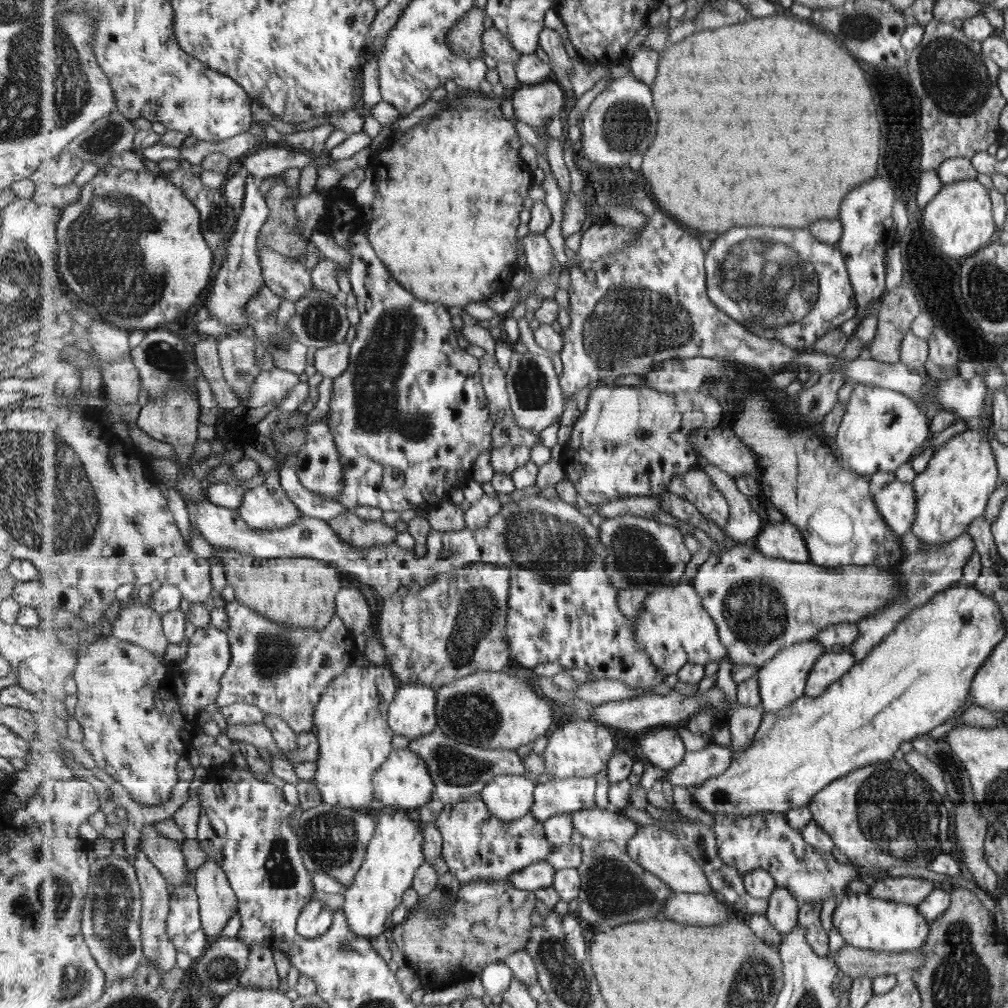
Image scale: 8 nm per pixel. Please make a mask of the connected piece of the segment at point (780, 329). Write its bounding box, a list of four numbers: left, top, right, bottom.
[707,226,857,350]

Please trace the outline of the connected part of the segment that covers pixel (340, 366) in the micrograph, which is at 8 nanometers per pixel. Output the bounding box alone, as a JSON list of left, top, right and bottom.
[313,342,351,380]

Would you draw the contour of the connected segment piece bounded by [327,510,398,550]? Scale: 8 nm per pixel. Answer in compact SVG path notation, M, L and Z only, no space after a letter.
M354 510L347 511L327 522L344 541L359 550L371 550L393 543L398 533L395 527L391 528L385 522L362 519Z

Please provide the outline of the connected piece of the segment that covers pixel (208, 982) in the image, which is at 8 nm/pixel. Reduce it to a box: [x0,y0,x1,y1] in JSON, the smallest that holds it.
[193,938,249,997]

